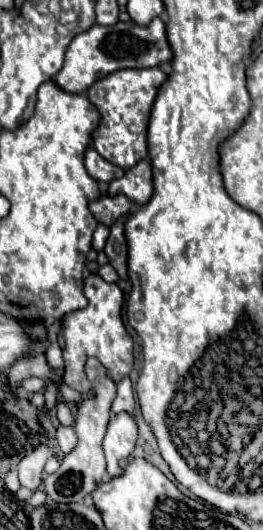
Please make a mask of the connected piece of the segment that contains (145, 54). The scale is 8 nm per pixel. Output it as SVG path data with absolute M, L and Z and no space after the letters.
M154 18L146 28L134 22L128 22L128 24L116 22L114 26L94 24L90 30L82 32L70 42L66 50L64 66L54 76L54 82L56 86L60 86L62 90L68 90L70 94L82 94L88 90L88 86L92 86L92 82L96 82L100 74L108 76L110 72L124 70L124 68L152 68L170 58L172 58L172 50L166 42L166 30L160 18Z

